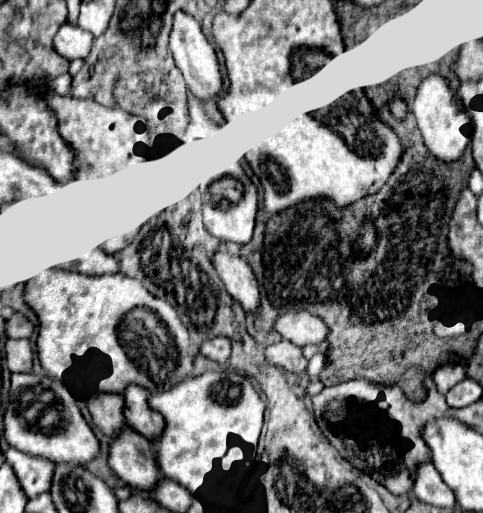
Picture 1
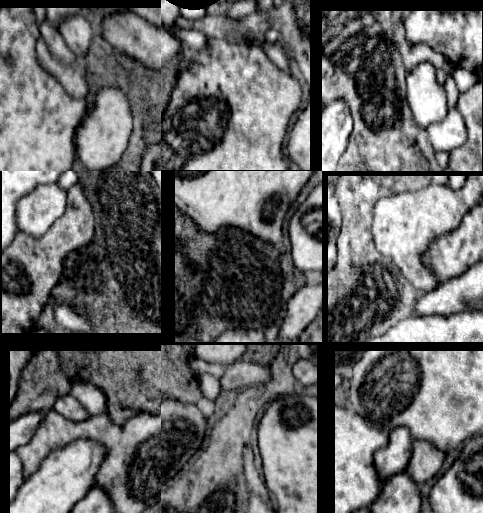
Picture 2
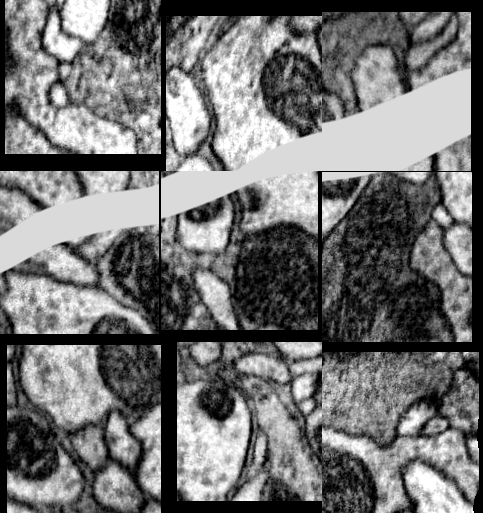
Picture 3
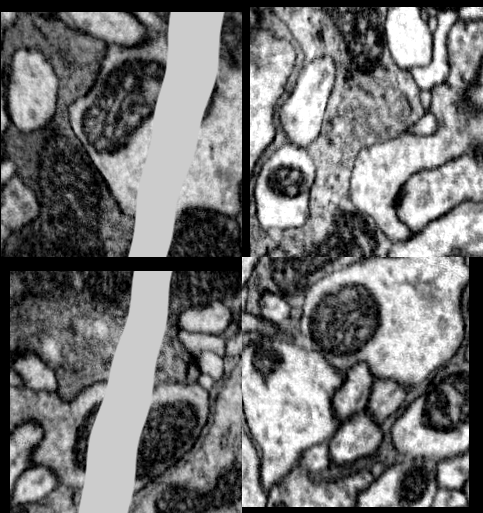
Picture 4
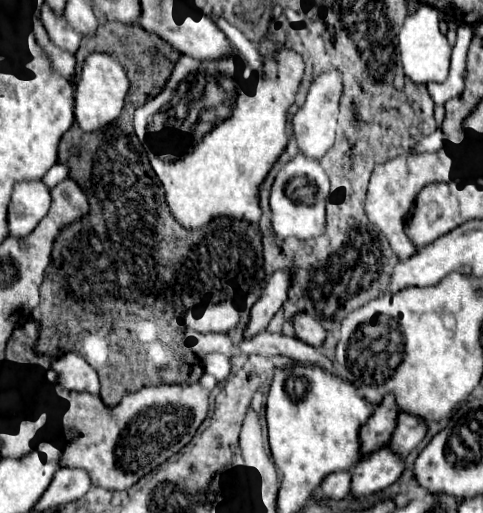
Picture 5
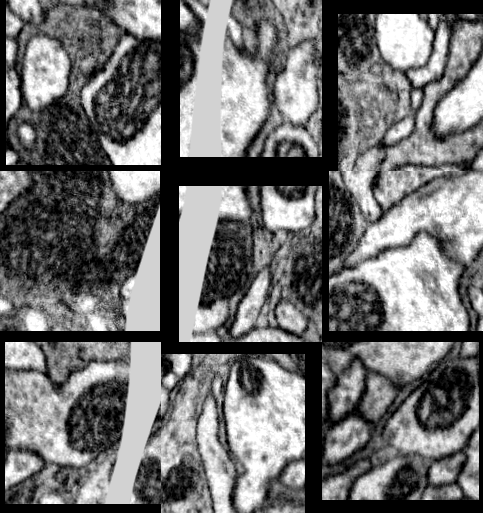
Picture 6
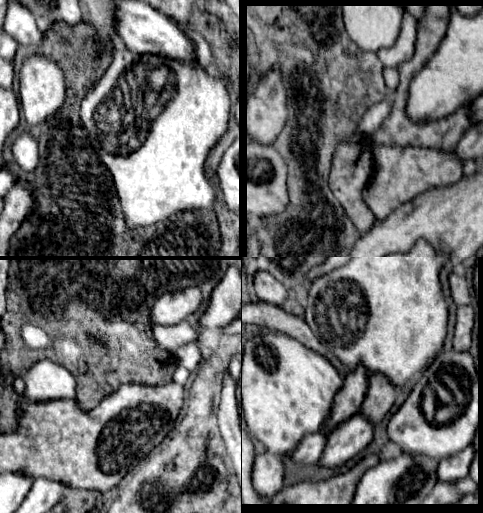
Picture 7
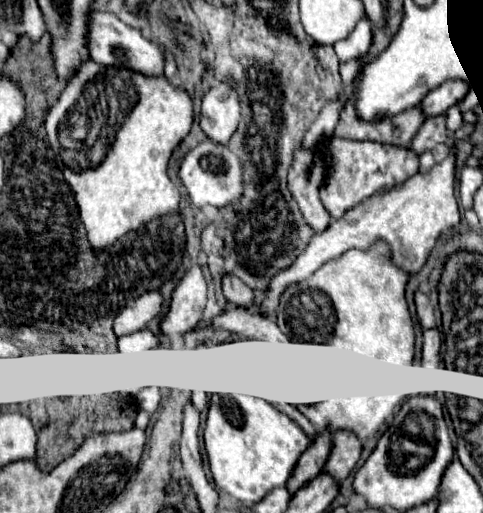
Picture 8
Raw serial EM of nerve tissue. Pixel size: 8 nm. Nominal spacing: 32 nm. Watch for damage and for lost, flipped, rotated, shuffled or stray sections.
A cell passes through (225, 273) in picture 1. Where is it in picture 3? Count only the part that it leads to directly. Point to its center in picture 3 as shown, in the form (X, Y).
(212, 291)

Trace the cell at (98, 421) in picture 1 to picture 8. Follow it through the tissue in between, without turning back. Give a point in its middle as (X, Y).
(347, 451)

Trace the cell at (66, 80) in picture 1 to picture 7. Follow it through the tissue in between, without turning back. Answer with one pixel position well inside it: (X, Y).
(376, 116)

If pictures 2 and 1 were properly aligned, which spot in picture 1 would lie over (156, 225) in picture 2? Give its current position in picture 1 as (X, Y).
(385, 223)

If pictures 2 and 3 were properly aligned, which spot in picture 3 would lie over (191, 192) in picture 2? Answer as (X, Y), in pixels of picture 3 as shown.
(327, 206)

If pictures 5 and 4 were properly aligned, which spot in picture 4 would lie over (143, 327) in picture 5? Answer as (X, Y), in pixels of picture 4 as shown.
(97, 324)

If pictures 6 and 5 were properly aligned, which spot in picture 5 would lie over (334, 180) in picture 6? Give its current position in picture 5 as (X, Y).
(357, 213)

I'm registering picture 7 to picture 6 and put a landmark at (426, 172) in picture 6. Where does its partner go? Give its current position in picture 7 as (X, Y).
(423, 179)

